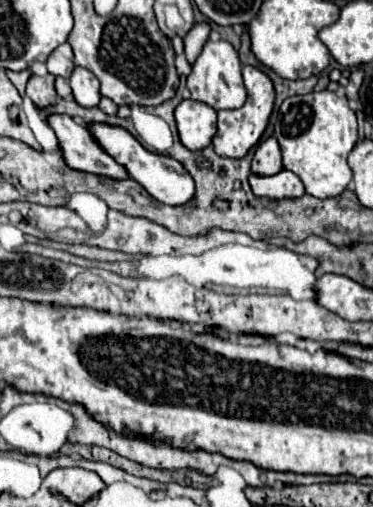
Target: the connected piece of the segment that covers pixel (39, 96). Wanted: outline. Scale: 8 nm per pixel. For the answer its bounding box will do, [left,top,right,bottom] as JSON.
[26,73,56,109]

